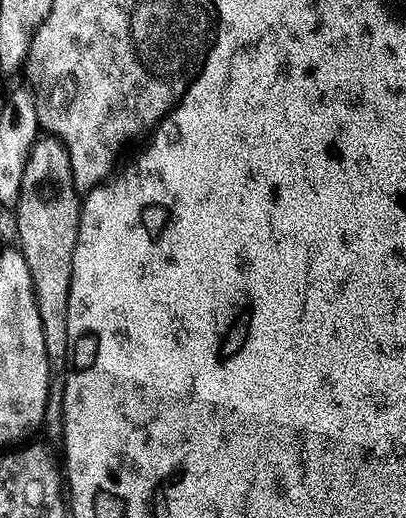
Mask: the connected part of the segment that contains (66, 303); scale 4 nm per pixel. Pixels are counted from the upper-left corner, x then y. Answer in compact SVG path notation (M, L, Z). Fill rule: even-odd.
M41 136L36 139L34 148L26 160L26 172L22 174L20 198L16 201L16 238L18 249L30 268L30 280L34 284L34 296L38 304L38 316L42 316L42 336L46 336L46 356L52 370L52 381L48 384L48 407L44 413L43 429L48 429L52 438L59 439L64 433L64 379L70 365L70 351L66 336L66 312L70 312L70 280L74 268L74 248L78 240L78 224L82 205L81 191L76 189L70 168L70 156L58 139Z

